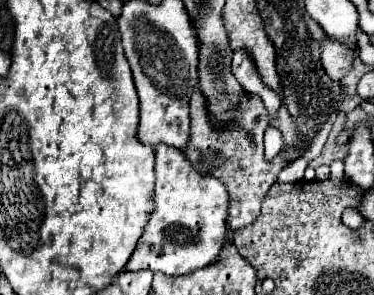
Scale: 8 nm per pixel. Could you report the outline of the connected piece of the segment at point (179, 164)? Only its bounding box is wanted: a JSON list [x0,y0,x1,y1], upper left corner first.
[126,145,228,275]

